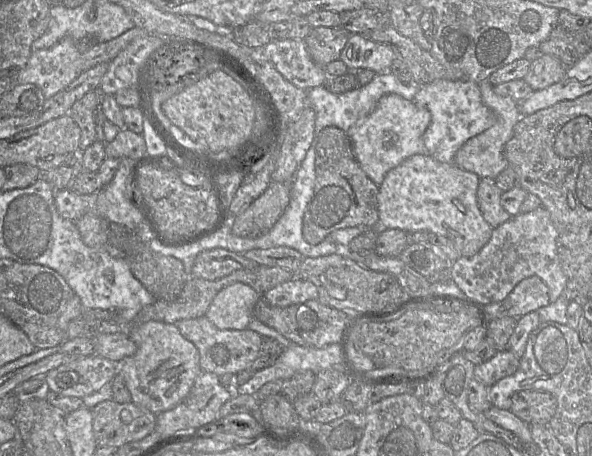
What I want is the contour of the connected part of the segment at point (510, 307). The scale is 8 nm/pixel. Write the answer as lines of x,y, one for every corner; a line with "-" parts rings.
531,276
521,281
513,291
502,301
480,307
485,325
489,321
503,318
520,318
532,311
545,307
550,303
549,289
537,276

